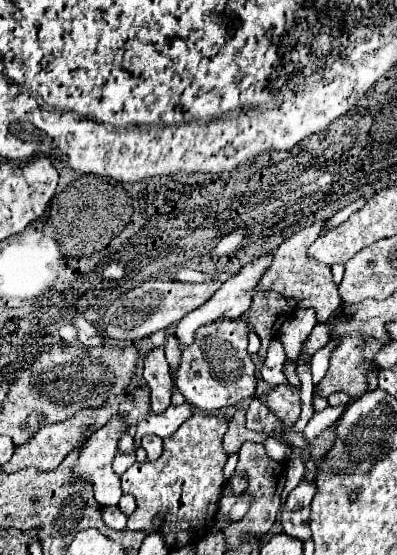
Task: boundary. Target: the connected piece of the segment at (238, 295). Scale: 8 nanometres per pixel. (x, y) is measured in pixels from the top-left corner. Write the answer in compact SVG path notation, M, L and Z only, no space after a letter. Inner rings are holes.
M262 254L260 258L248 262L236 276L232 276L228 282L224 282L224 284L214 292L214 296L212 296L206 304L202 304L200 308L196 308L194 312L190 312L188 316L184 316L184 318L178 322L178 326L176 326L176 336L178 336L180 344L184 344L184 346L186 346L186 344L192 344L194 332L196 332L200 326L204 326L204 324L210 324L210 322L222 320L222 318L240 318L240 316L250 308L252 296L254 296L254 288L256 288L256 284L260 282L260 278L264 276L264 272L268 270L268 266L272 264L272 258L274 258L272 254Z

